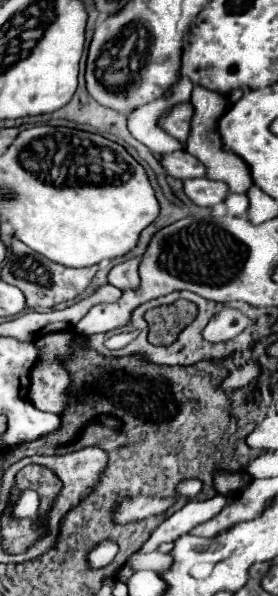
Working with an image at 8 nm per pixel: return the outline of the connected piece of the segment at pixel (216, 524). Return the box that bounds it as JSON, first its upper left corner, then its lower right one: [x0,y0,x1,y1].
[192,506,230,538]

